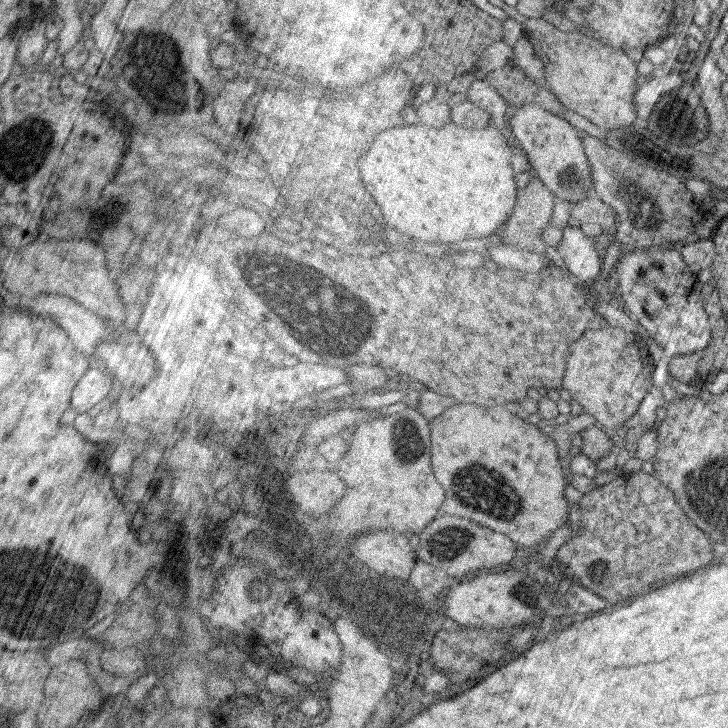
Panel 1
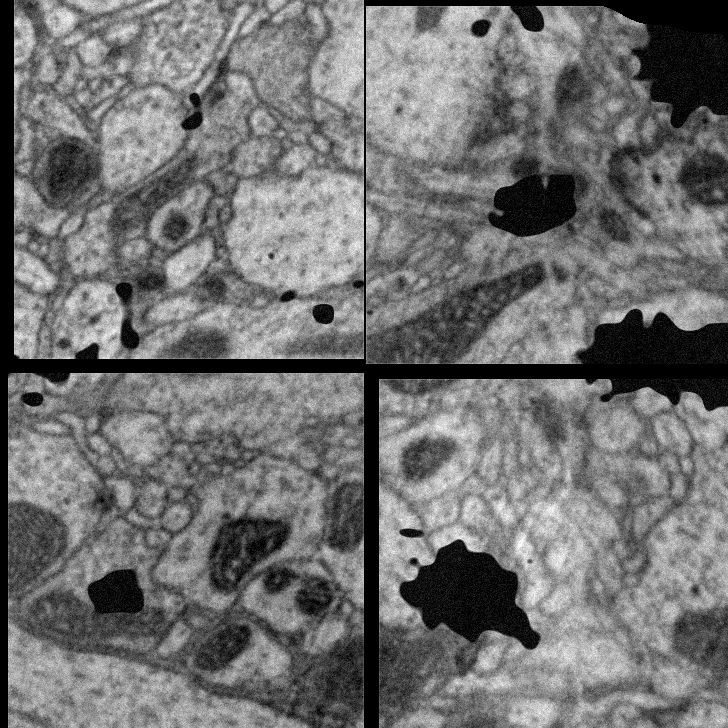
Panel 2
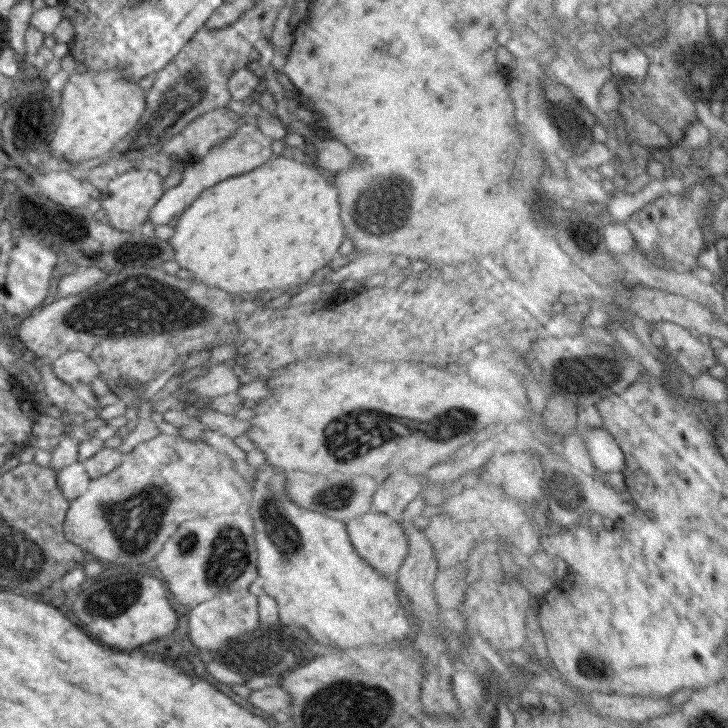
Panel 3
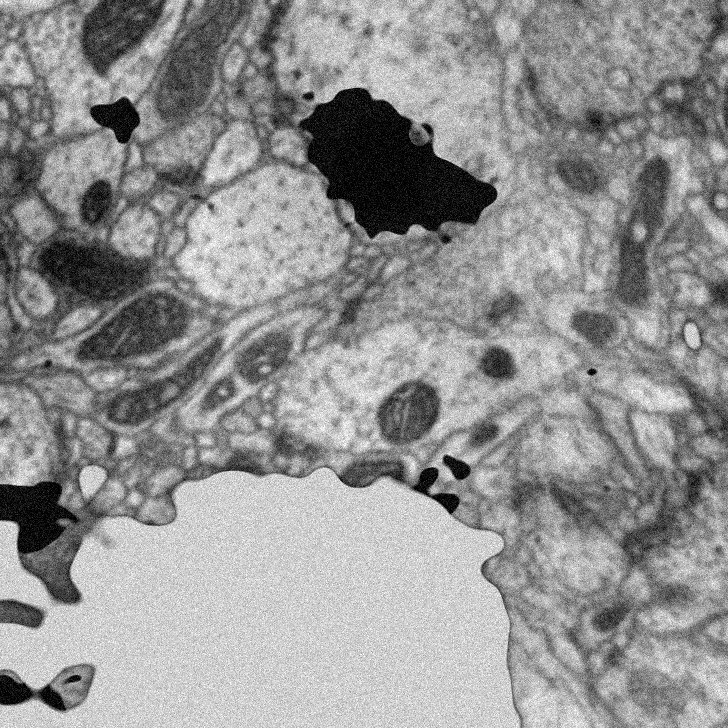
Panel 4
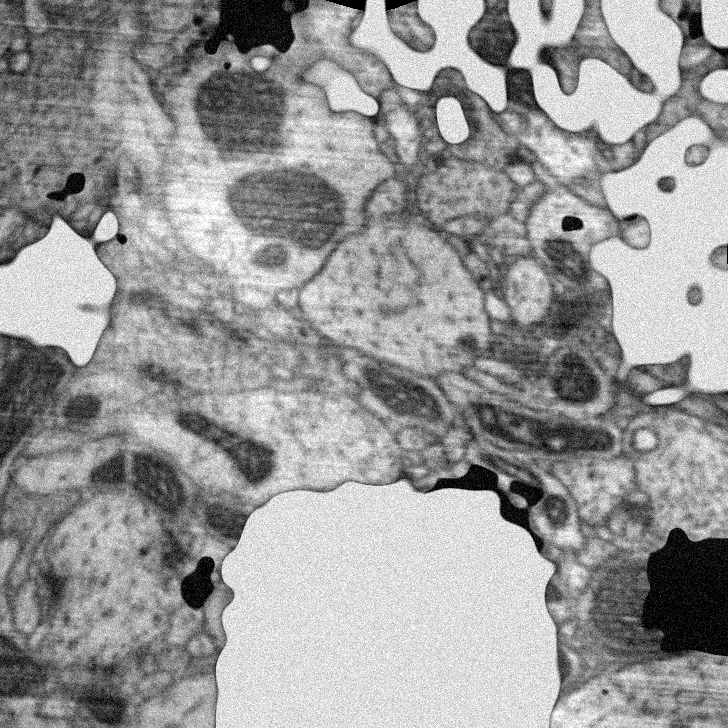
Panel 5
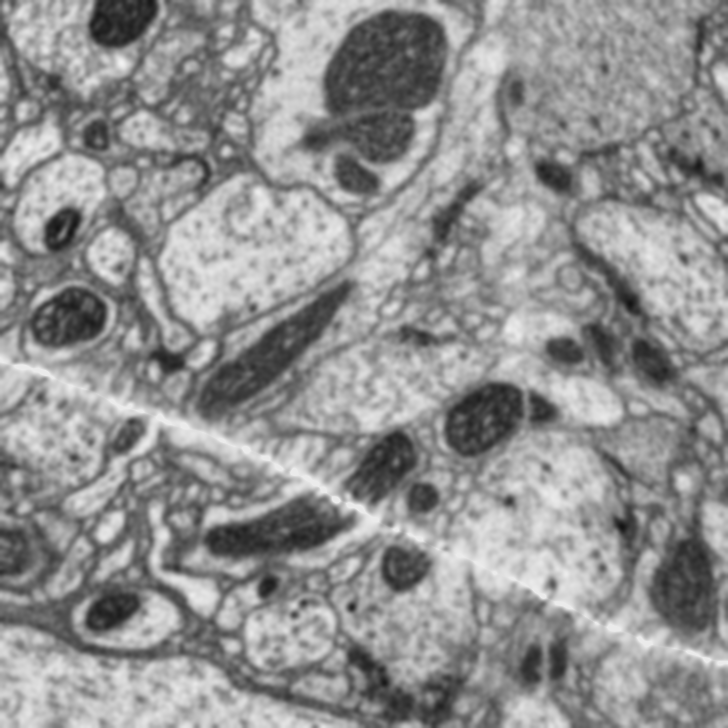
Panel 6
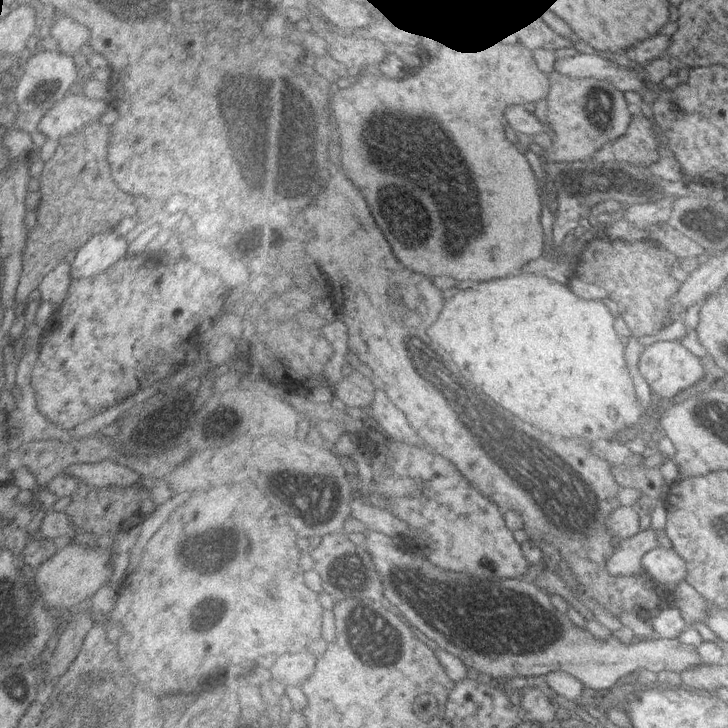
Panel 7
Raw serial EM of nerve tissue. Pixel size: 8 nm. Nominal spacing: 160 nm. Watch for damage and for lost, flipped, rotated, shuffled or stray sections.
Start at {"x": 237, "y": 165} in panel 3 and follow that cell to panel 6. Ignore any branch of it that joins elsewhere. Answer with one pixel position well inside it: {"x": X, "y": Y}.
{"x": 245, "y": 51}

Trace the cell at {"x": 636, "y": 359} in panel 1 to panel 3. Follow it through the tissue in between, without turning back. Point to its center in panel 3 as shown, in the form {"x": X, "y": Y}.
{"x": 73, "y": 368}

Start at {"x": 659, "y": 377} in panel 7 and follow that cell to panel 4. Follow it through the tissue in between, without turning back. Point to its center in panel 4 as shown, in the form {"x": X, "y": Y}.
{"x": 133, "y": 235}

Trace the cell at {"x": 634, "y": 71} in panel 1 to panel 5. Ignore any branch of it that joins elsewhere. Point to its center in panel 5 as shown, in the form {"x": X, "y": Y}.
{"x": 579, "y": 242}

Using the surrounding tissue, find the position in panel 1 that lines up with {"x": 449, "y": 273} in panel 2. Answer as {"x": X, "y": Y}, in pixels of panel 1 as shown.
{"x": 291, "y": 237}

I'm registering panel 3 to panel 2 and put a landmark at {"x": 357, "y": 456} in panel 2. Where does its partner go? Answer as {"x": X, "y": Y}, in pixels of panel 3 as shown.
{"x": 291, "y": 430}

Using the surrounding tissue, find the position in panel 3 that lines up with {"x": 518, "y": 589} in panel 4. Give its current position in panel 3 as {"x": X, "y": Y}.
{"x": 443, "y": 626}

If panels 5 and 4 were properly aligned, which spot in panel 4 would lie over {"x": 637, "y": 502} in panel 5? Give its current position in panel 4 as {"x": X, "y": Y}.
{"x": 36, "y": 473}

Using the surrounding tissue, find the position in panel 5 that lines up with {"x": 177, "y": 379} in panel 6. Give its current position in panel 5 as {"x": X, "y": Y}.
{"x": 475, "y": 441}

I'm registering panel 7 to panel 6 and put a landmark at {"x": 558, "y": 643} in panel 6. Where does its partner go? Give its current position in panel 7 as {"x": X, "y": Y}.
{"x": 216, "y": 702}

